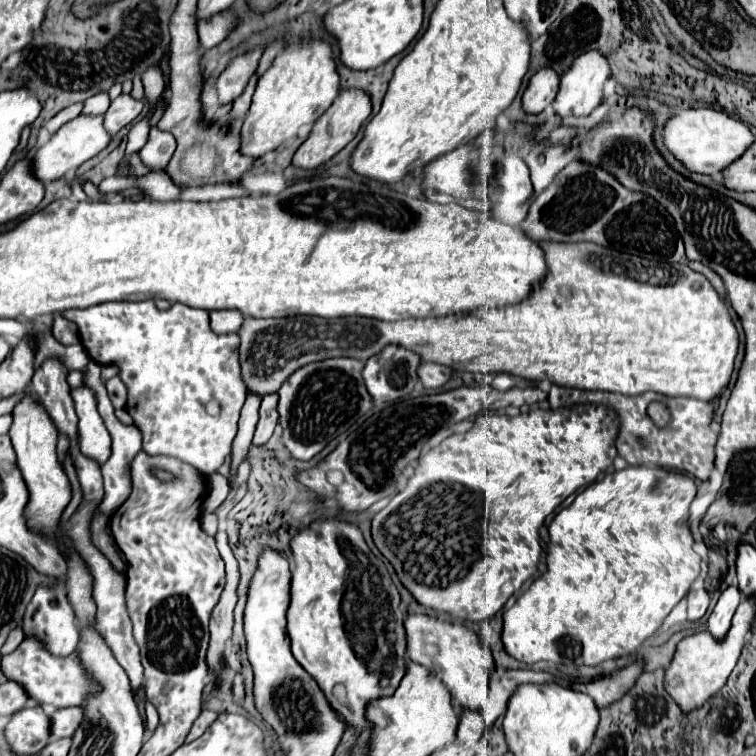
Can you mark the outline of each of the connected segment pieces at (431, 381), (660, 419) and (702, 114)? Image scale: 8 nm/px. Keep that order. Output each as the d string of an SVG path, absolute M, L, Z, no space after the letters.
M422 362L418 368L418 376L422 380L422 384L426 388L440 388L448 382L448 378L452 376L452 368L442 366L442 364L430 364L430 362Z
M650 404L648 414L650 414L650 418L652 418L658 426L666 426L666 424L668 424L668 420L670 420L668 408L666 408L664 404Z
M712 108L678 110L666 122L662 130L662 138L664 138L664 146L674 154L678 162L684 164L686 170L698 174L710 174L710 176L718 176L724 166L734 162L754 142L754 134L748 124Z

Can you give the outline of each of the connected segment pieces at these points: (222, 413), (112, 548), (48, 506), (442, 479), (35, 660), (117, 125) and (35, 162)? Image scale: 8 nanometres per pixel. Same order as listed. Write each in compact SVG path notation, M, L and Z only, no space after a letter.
M146 300L146 302L104 302L104 304L98 304L98 306L90 306L86 310L66 310L66 314L62 314L62 316L78 326L80 342L94 362L98 362L102 366L116 366L118 368L118 378L122 378L122 382L128 388L127 411L134 414L134 417L132 417L134 425L144 436L144 452L150 454L150 456L162 454L162 456L178 458L180 462L186 462L186 464L194 466L196 470L200 470L206 476L218 472L218 468L230 456L232 442L238 434L240 408L246 400L246 384L242 382L242 370L240 370L240 358L238 358L238 334L216 334L216 332L212 332L210 316L208 316L206 310L192 308L192 306L186 306L186 304L174 304L168 310L158 310L152 300Z
M98 512L92 520L92 542L112 560L114 566L118 566L120 572L126 572L126 560L114 542L114 536L112 536L110 526L108 526L108 518L98 514Z
M34 394L24 398L14 408L12 414L14 414L14 422L12 422L12 428L8 434L10 434L14 450L18 454L18 468L20 468L20 472L28 484L28 490L30 490L30 502L26 506L28 524L34 530L42 530L56 540L56 528L58 528L60 516L72 498L68 476L64 474L64 470L60 468L58 458L56 458L58 430L52 424L44 406L36 402Z
M576 406L576 408L564 408L564 410L530 410L518 416L496 416L496 414L482 414L476 420L476 426L464 434L452 434L446 440L442 440L436 448L432 448L428 454L424 454L416 466L416 474L408 480L404 490L400 490L390 504L380 510L372 520L372 538L378 550L392 562L392 566L398 572L400 582L412 592L412 596L434 610L440 610L444 614L464 618L470 622L480 622L492 618L498 610L504 608L506 600L516 594L522 584L532 578L538 572L540 562L540 528L544 524L544 518L554 512L554 508L566 500L570 494L574 494L578 488L592 484L604 470L612 466L612 460L616 458L614 448L614 436L616 436L616 416L604 408L604 406Z
M24 638L12 654L2 656L2 672L8 680L20 682L30 698L38 700L40 704L54 704L58 708L82 706L82 702L86 702L86 694L94 694L94 690L98 690L98 682L86 674L86 668L78 658L78 650L66 658L58 658L52 656L50 650L46 652L36 638Z
M118 96L110 104L108 112L104 114L104 126L106 126L106 130L110 130L110 134L116 134L122 126L130 124L142 112L142 106L144 104L134 100L132 96Z
M78 116L62 126L44 146L40 146L32 156L32 174L40 182L52 182L64 178L70 170L74 172L80 164L102 152L110 142L110 134L102 128L102 116Z

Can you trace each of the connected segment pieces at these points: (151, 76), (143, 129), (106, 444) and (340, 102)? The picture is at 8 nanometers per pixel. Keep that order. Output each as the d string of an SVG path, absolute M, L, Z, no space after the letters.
M148 70L144 74L142 82L144 82L144 94L146 94L146 98L154 102L154 98L158 98L162 94L162 88L164 88L164 80L162 80L160 72L158 70Z
M148 116L144 120L140 120L136 126L132 126L132 130L128 134L128 146L126 146L126 154L128 156L136 154L144 146L144 142L148 140L148 130L150 130Z
M72 388L72 398L78 414L78 434L80 446L90 458L104 464L110 458L110 434L96 410L94 392L90 388Z
M344 90L344 92L340 92L338 98L334 100L334 104L314 124L308 140L294 154L292 164L296 168L314 170L314 168L326 164L328 160L332 160L358 134L362 122L370 116L370 112L372 112L372 104L370 104L370 98L368 98L366 92L362 92L362 90Z

